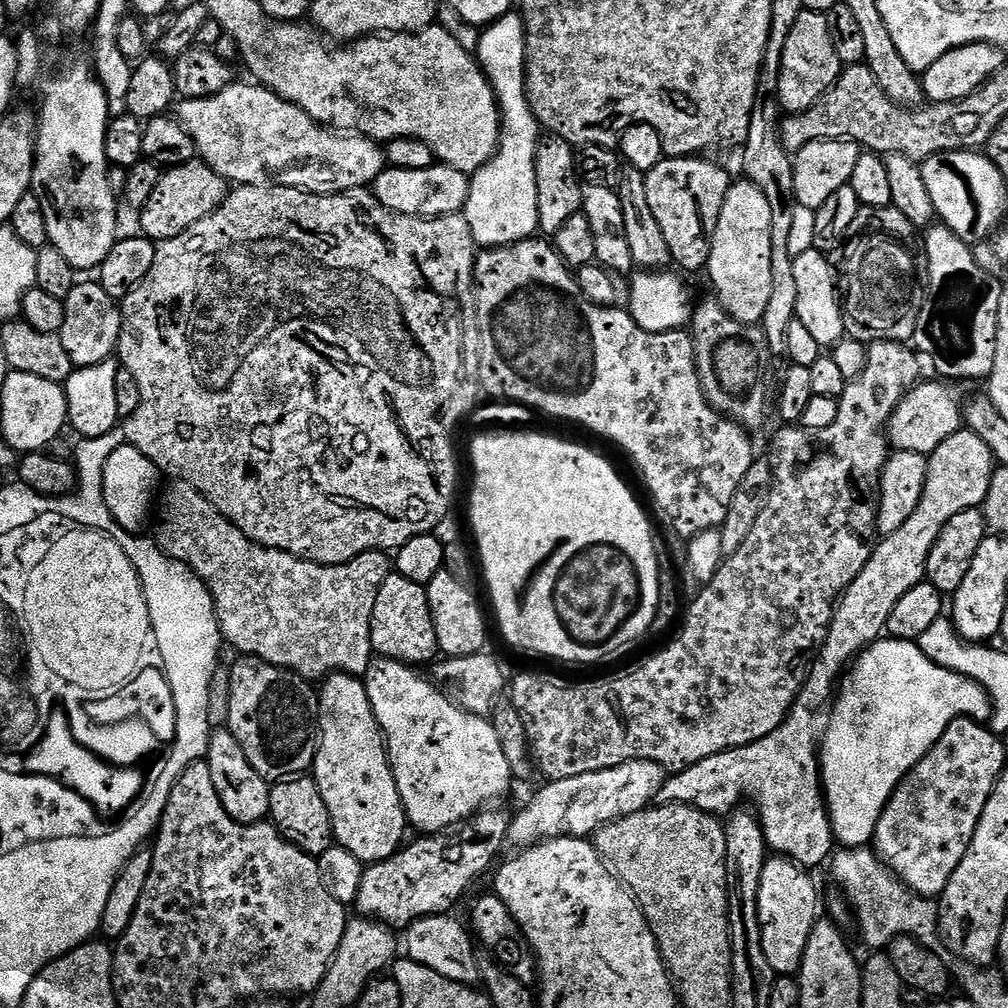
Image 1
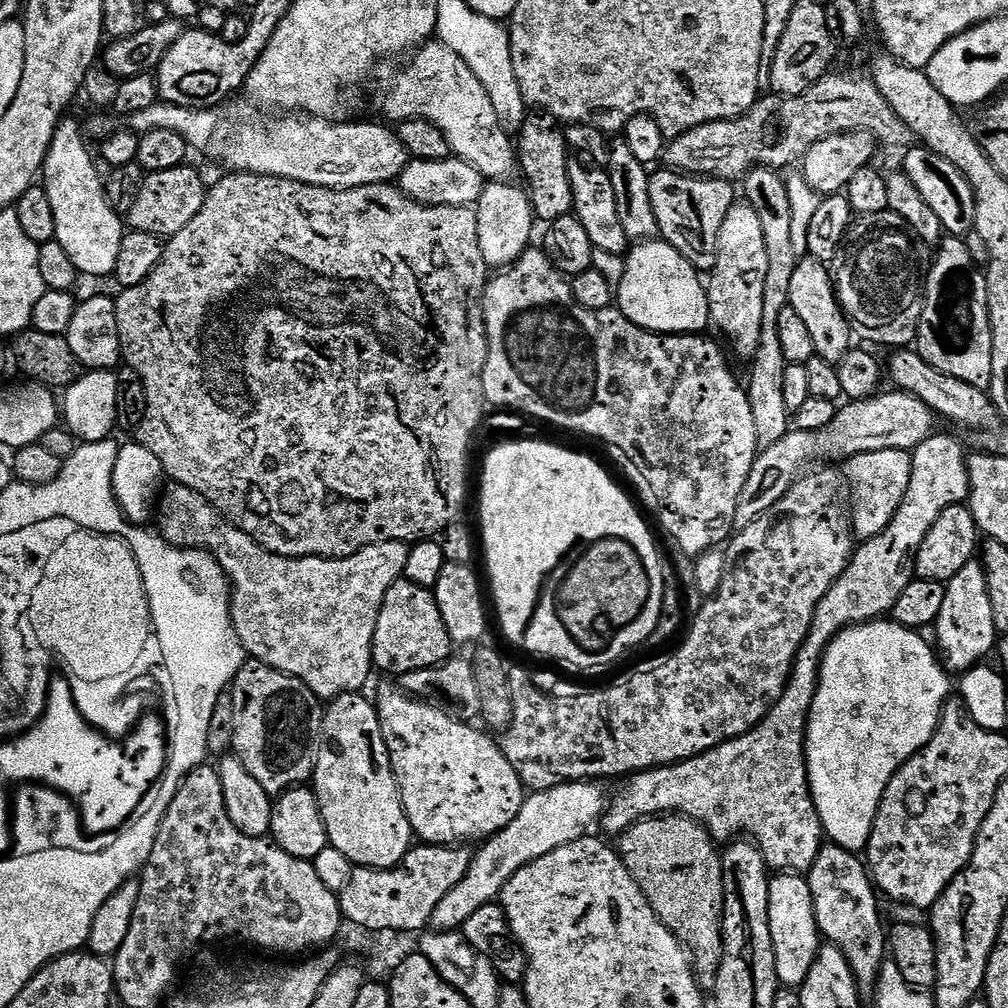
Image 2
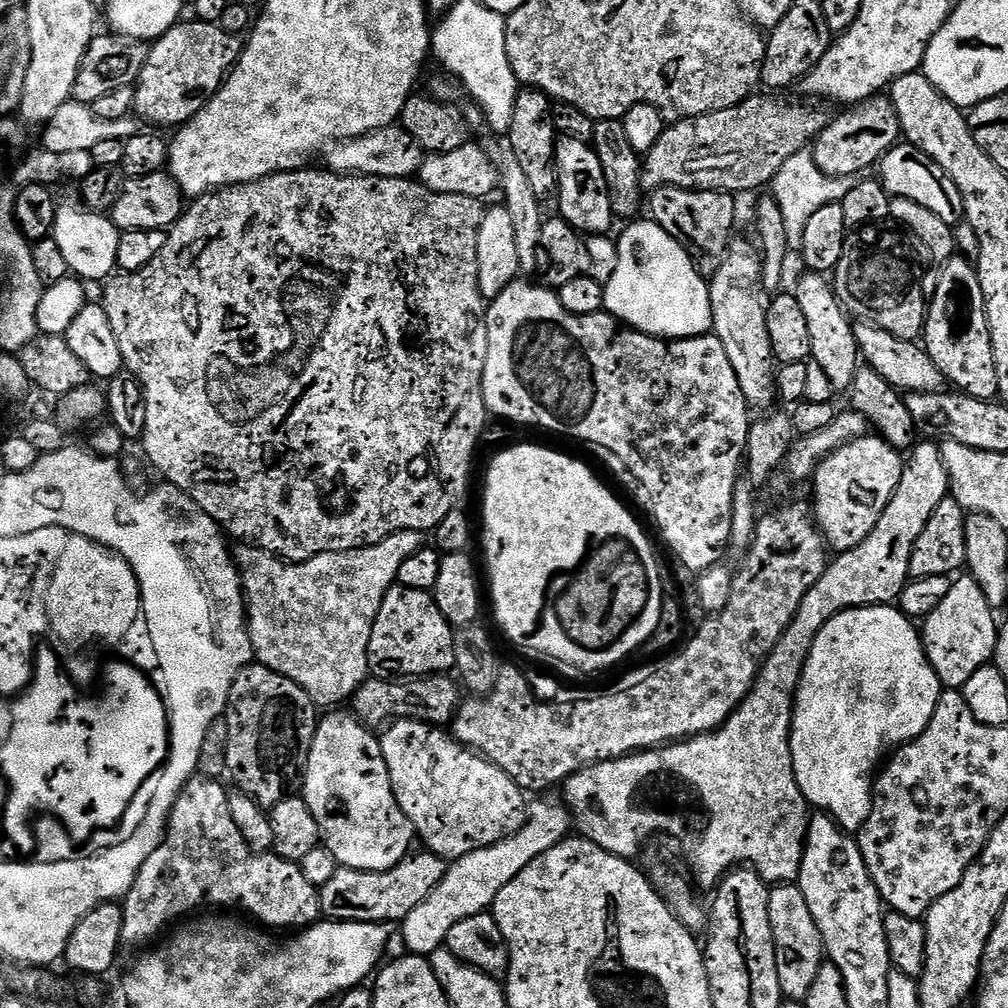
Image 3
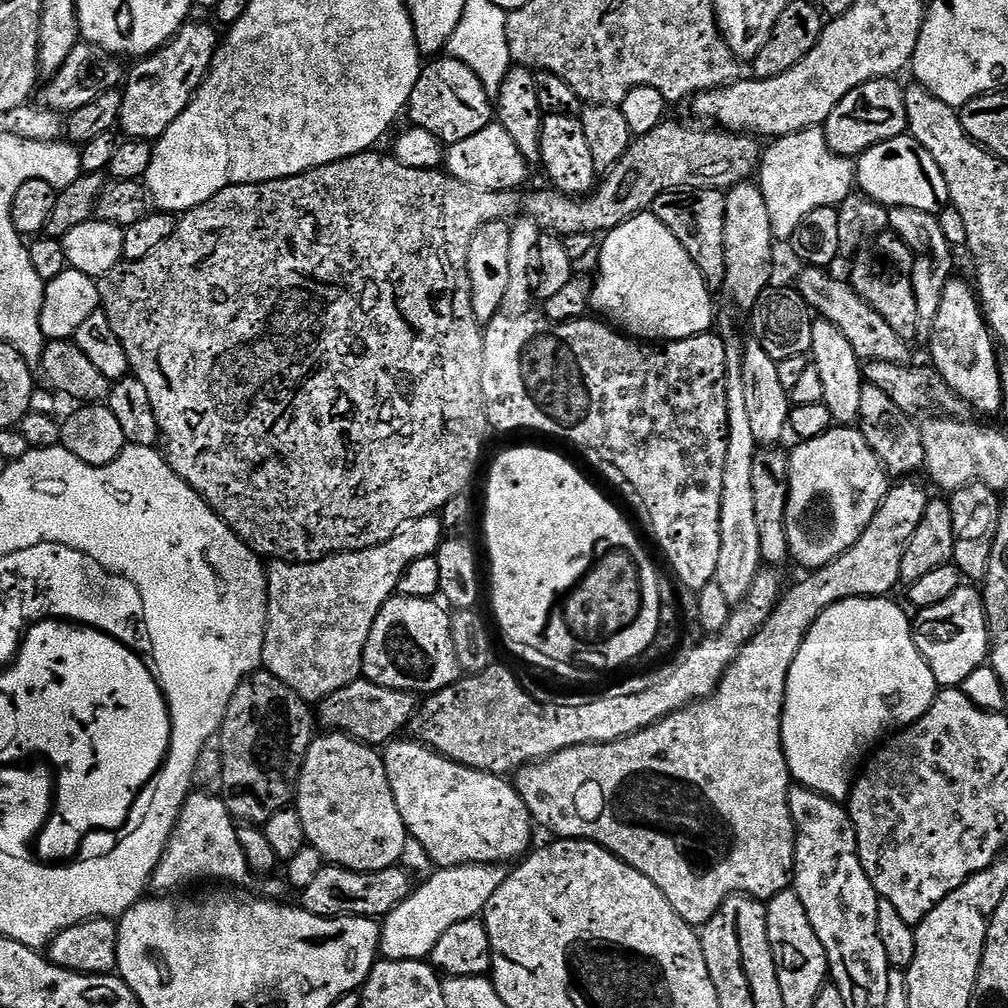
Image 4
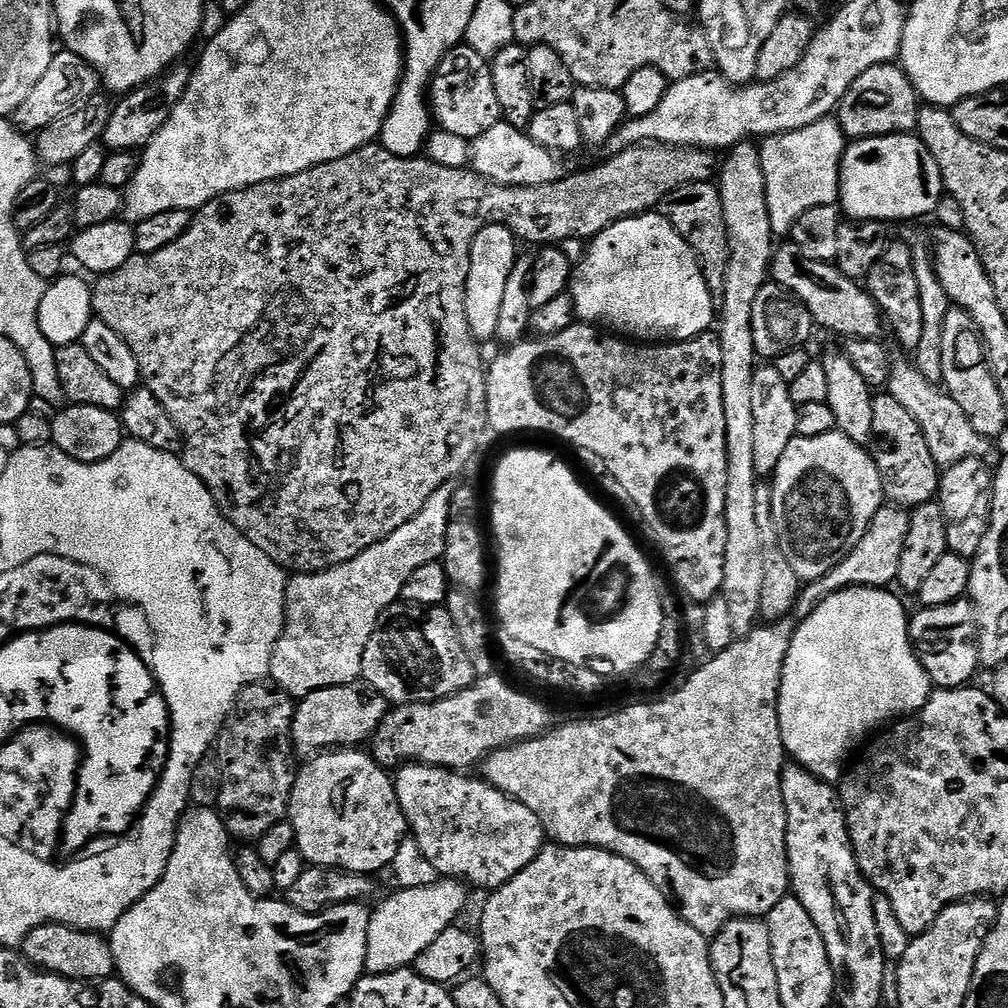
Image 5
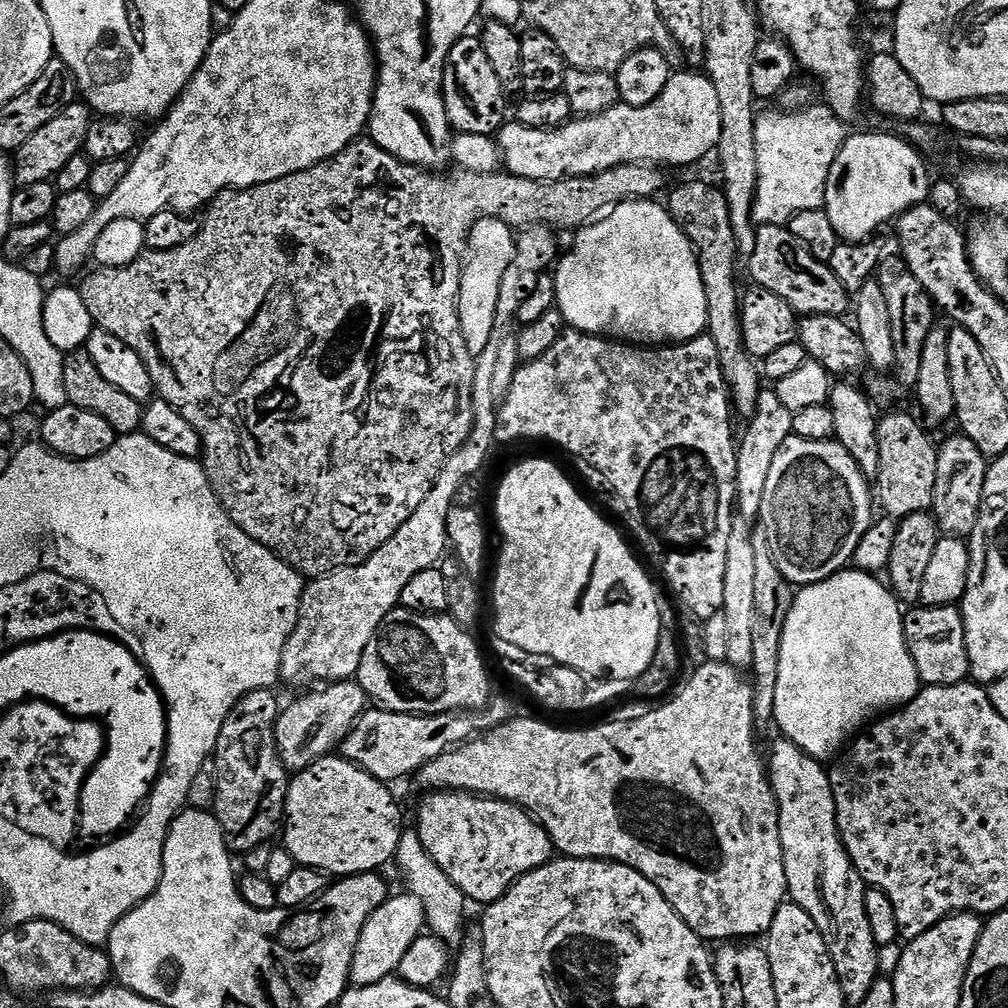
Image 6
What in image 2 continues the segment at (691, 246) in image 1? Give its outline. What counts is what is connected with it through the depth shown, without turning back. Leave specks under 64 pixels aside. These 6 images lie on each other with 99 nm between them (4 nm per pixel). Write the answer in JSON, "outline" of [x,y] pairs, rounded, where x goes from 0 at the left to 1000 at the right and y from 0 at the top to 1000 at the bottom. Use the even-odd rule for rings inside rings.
{"outline":[[[670,169],[648,170],[645,181],[645,200],[649,204],[649,216],[653,216],[655,234],[677,256],[681,256],[695,272],[705,271],[712,256],[712,236],[716,232],[716,220],[727,202],[731,201],[732,190],[721,179],[708,179],[684,175]]]}

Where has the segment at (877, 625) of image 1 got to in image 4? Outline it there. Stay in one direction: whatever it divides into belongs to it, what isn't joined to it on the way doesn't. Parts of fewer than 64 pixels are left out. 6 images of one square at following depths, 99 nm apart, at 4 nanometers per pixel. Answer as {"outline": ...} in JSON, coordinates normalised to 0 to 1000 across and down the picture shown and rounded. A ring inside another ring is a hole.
{"outline":[[[905,476],[886,479],[882,483],[881,491],[873,499],[873,505],[867,510],[867,514],[861,519],[857,529],[853,531],[853,537],[847,542],[843,542],[843,546],[836,548],[827,558],[803,566],[799,570],[802,571],[799,575],[792,576],[787,583],[785,580],[775,590],[774,597],[766,606],[765,613],[755,621],[750,632],[735,645],[734,651],[722,663],[717,677],[711,681],[707,690],[691,695],[675,706],[657,712],[652,718],[646,718],[643,722],[638,722],[637,725],[625,728],[616,734],[563,742],[554,748],[543,750],[540,754],[524,758],[511,767],[510,781],[518,792],[518,796],[522,796],[529,814],[535,820],[537,817],[538,820],[545,821],[549,825],[547,827],[549,830],[562,833],[584,833],[593,839],[602,841],[614,853],[618,853],[620,857],[633,863],[641,871],[645,871],[645,875],[649,875],[649,879],[653,879],[653,883],[657,883],[661,895],[665,895],[665,899],[669,899],[669,903],[676,911],[688,919],[697,919],[701,913],[708,911],[708,907],[714,902],[716,895],[720,895],[722,889],[741,887],[761,895],[774,885],[783,884],[786,876],[786,863],[790,860],[790,820],[782,799],[784,771],[776,736],[776,712],[778,711],[778,693],[780,692],[780,677],[784,669],[784,661],[788,661],[788,653],[792,653],[792,645],[796,645],[796,637],[800,633],[804,621],[808,621],[808,617],[823,601],[836,595],[877,593],[891,583],[895,565],[895,550],[899,550],[899,542],[903,538],[903,534],[907,534],[907,526],[911,526],[911,518],[915,518],[915,510],[919,510],[919,502],[923,495],[922,489],[917,489],[916,482],[907,479],[909,478]]]}

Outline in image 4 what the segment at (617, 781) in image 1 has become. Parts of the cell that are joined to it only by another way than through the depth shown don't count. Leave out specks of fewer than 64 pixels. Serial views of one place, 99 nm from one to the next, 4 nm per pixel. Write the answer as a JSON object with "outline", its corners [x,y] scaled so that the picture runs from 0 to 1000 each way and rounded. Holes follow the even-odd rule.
{"outline":[[[456,857],[453,861],[438,861],[430,864],[427,869],[420,874],[418,879],[410,880],[409,885],[403,891],[403,895],[399,895],[392,901],[386,909],[380,910],[377,917],[377,948],[382,952],[421,952],[428,949],[431,938],[435,938],[435,931],[438,931],[438,927],[442,927],[442,923],[446,923],[446,919],[450,919],[454,915],[462,915],[463,913],[471,913],[479,906],[480,900],[486,895],[486,891],[490,887],[490,883],[494,883],[494,879],[498,879],[498,875],[504,872],[505,862],[494,857]]]}

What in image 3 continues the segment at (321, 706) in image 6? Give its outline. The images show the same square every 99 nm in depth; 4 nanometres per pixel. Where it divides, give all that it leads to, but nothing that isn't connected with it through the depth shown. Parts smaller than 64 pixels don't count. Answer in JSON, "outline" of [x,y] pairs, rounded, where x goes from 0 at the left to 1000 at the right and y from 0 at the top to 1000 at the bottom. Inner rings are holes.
{"outline":[[[444,669],[405,673],[400,677],[389,673],[366,673],[349,689],[347,702],[353,713],[370,724],[380,723],[395,714],[414,714],[430,720],[444,720],[451,714],[452,705],[456,703],[456,687],[457,680]]]}

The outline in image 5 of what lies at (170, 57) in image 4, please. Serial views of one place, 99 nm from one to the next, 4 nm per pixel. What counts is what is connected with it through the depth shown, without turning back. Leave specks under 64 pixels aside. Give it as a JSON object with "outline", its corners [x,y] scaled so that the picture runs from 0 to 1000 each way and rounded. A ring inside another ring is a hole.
{"outline":[[[179,66],[168,67],[164,74],[156,75],[154,79],[150,79],[143,86],[126,92],[118,98],[120,100],[116,104],[112,104],[109,120],[106,122],[101,137],[105,148],[110,151],[141,149],[144,144],[150,141],[153,133],[157,133],[157,129],[161,129],[161,125],[169,117],[173,105],[177,105],[187,84],[188,68]]]}

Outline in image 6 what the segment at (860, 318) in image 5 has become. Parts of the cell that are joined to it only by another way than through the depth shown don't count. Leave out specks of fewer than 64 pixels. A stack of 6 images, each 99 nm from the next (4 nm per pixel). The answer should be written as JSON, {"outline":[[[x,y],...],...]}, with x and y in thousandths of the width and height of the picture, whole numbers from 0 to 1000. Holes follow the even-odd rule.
{"outline":[[[777,222],[753,223],[748,236],[748,252],[740,258],[746,272],[745,281],[784,300],[786,307],[795,314],[812,312],[836,314],[840,306],[842,309],[843,291],[837,287],[835,280],[831,280],[827,268],[818,259],[808,256],[808,252],[804,252],[804,248],[800,248],[800,244],[796,244],[796,240],[792,240],[792,236],[788,236]]]}

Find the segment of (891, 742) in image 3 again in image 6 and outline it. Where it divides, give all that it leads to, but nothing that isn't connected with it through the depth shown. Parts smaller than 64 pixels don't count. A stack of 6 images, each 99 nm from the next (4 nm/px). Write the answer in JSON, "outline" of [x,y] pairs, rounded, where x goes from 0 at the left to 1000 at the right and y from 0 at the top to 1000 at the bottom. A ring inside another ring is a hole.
{"outline":[[[838,565],[828,567],[823,573],[819,573],[811,579],[799,579],[791,586],[790,596],[784,605],[784,613],[780,613],[782,625],[776,629],[776,649],[772,657],[772,688],[768,688],[768,718],[769,721],[772,720],[778,725],[775,726],[777,733],[788,736],[797,746],[814,756],[824,755],[854,723],[866,717],[874,708],[884,707],[886,704],[896,702],[898,698],[902,698],[913,688],[915,682],[913,670],[899,641],[897,607],[894,600],[888,590],[876,578],[873,580],[869,575],[872,574],[864,567]]]}

